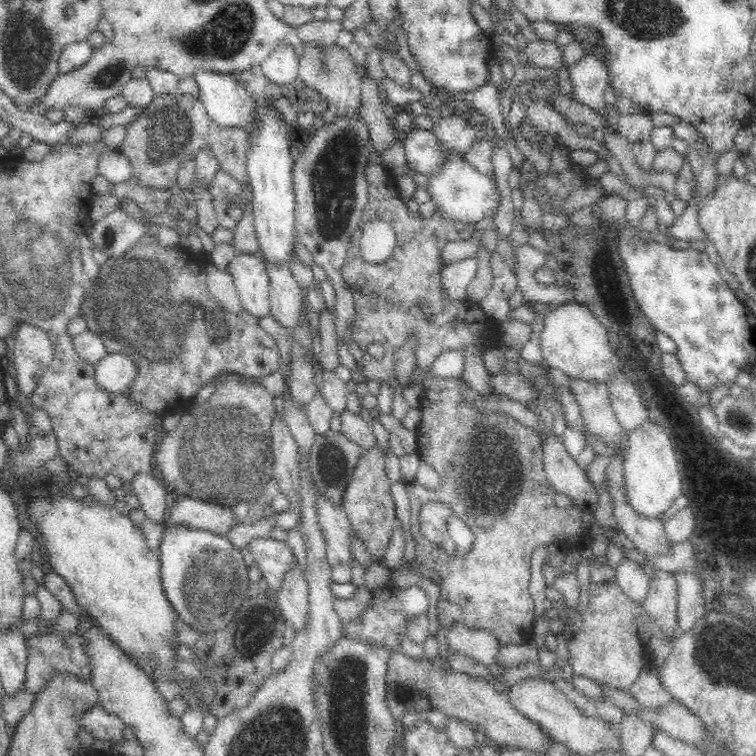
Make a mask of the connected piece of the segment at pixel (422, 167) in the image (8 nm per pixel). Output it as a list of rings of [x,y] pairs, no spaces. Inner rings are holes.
[[[414,127],[403,141],[405,161],[414,172],[428,175],[445,163],[448,148],[443,146],[431,130]]]

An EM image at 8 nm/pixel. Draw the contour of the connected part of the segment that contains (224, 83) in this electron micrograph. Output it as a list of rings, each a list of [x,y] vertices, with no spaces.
[[[198,70],[193,77],[198,87],[198,99],[212,122],[222,128],[241,126],[249,132],[255,123],[255,102],[245,85],[240,85],[230,73]]]

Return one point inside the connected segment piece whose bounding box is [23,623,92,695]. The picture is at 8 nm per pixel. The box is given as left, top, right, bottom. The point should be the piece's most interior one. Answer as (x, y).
(49, 653)

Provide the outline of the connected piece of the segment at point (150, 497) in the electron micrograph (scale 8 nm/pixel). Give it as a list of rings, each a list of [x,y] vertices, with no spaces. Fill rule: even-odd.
[[[138,474],[132,481],[133,494],[140,500],[140,510],[145,518],[154,524],[163,524],[166,520],[166,491],[155,476]]]

